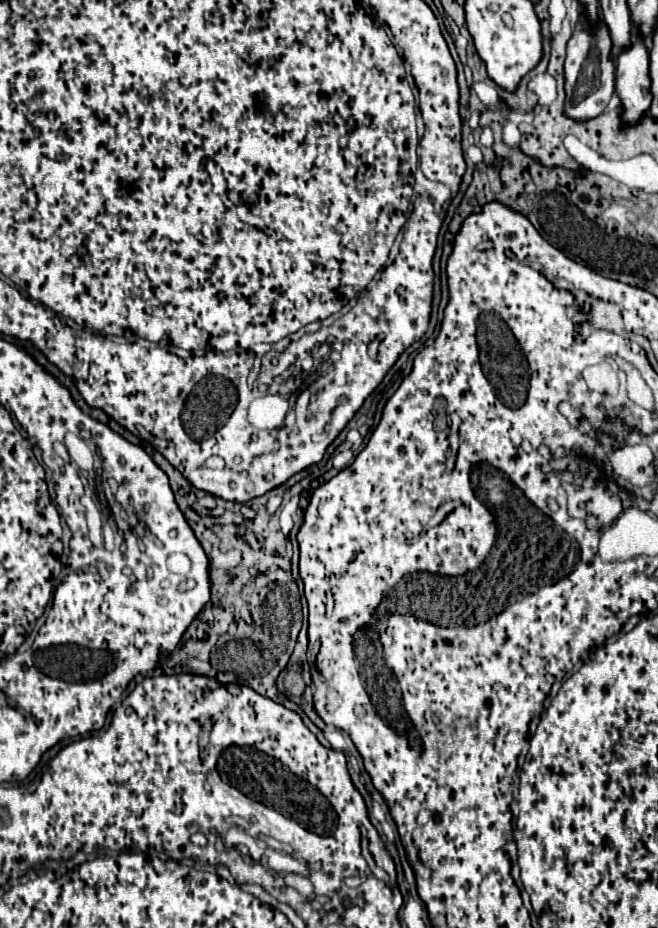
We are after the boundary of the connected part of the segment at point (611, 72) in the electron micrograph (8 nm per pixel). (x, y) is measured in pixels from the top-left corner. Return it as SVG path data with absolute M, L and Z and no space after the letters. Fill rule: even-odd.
M579 4L579 20L575 24L573 36L567 42L565 58L565 114L575 120L589 120L607 110L609 98L615 90L615 62L611 60L611 36L607 34L607 24L603 16L595 22L587 18L587 10Z

